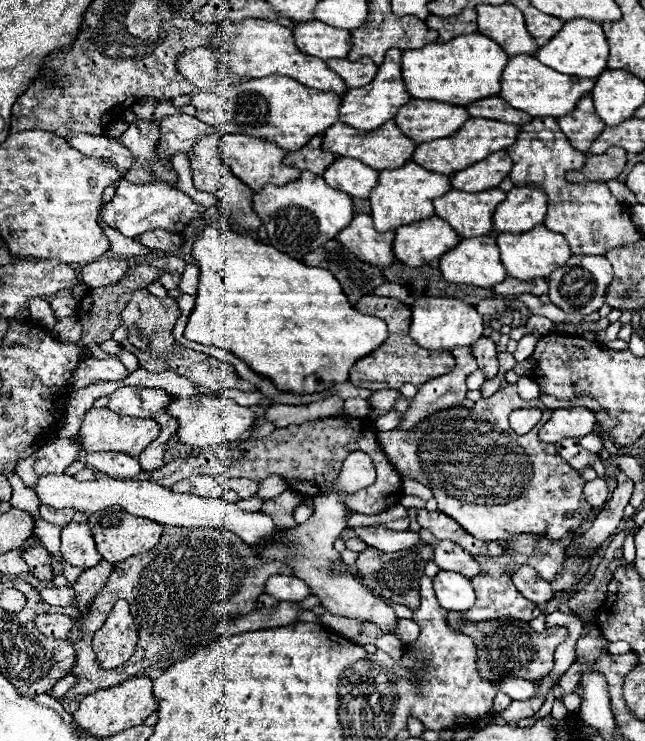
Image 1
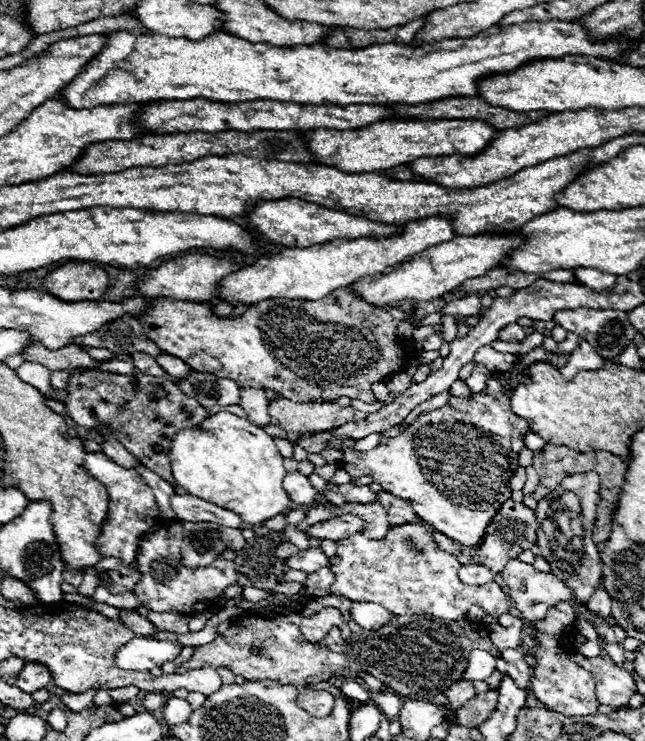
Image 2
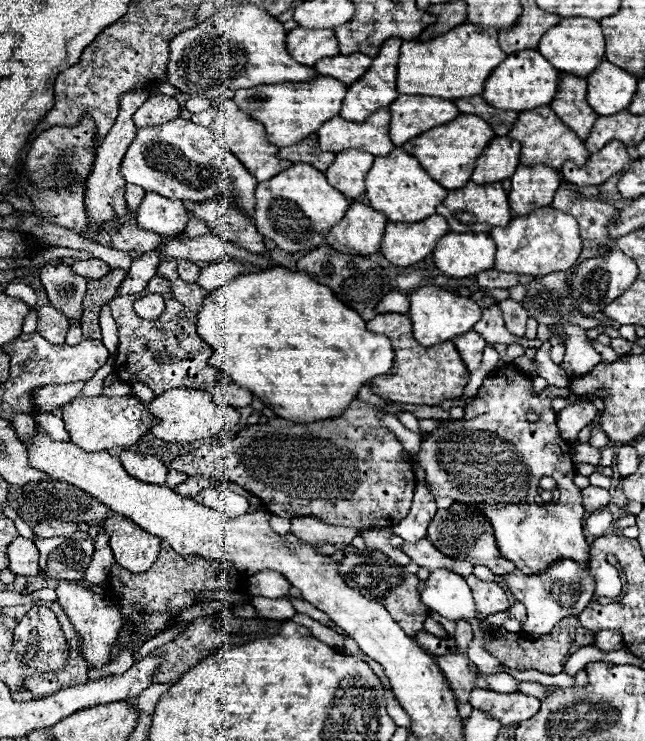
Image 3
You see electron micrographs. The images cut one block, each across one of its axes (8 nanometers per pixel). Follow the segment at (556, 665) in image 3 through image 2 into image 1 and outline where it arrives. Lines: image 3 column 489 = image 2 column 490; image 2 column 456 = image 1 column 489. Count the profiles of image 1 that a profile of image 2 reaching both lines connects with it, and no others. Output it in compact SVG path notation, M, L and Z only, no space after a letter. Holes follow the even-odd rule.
M450 612L448 624L456 626L460 632L474 638L478 648L478 672L484 680L498 680L502 676L518 676L524 680L540 680L552 670L552 654L558 644L568 638L568 630L564 626L552 626L544 632L530 632L532 628L526 622L516 618L498 618L486 622L466 622L464 614Z

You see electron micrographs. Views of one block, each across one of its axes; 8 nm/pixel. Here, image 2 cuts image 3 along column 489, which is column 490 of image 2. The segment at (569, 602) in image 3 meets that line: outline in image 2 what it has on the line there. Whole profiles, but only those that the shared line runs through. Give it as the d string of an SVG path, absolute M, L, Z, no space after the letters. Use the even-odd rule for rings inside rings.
M462 564L458 576L466 584L486 584L494 580L494 572L484 564Z

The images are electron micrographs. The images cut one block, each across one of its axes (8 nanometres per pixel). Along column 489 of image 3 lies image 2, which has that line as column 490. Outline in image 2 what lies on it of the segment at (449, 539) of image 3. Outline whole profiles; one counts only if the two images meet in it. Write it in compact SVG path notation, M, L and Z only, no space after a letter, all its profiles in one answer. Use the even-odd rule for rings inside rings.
M506 500L506 502L502 504L502 508L494 514L494 520L490 520L490 524L486 526L486 536L484 536L484 540L482 540L480 546L476 546L476 548L466 548L464 544L458 544L458 542L450 540L448 536L444 536L442 532L436 532L436 530L434 530L434 538L436 538L436 544L438 544L442 550L446 550L446 552L458 556L460 564L482 562L482 564L490 566L492 572L500 574L500 572L504 570L504 566L506 566L510 560L514 560L520 552L524 552L524 550L528 550L528 548L532 548L532 546L536 544L536 530L538 530L538 528L540 528L540 524L538 524L538 520L536 520L534 510L530 510L530 508L524 506L522 502Z

